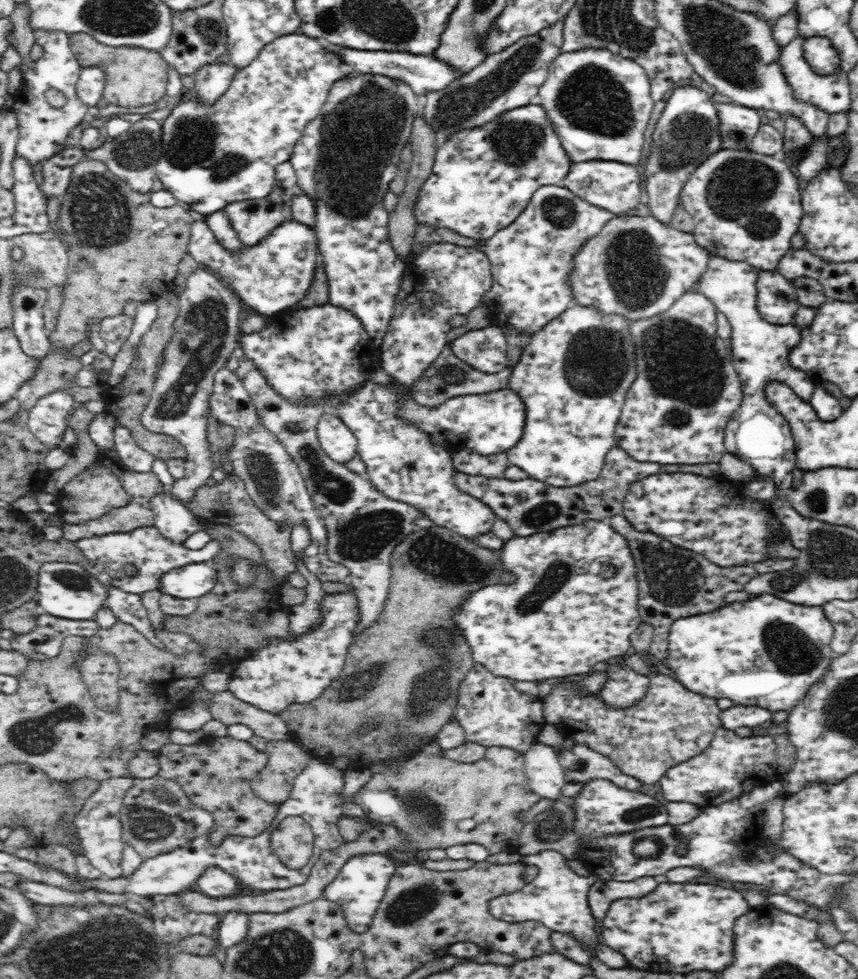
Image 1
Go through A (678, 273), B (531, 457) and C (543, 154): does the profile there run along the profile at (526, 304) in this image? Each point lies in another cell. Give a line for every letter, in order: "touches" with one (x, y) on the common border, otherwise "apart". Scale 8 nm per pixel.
A: touches (575, 253)
B: touches (551, 319)
C: touches (523, 209)

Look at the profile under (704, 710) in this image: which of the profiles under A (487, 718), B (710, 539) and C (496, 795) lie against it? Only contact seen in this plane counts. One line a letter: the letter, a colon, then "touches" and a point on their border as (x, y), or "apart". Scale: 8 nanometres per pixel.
A: touches (542, 710)
B: apart
C: apart

